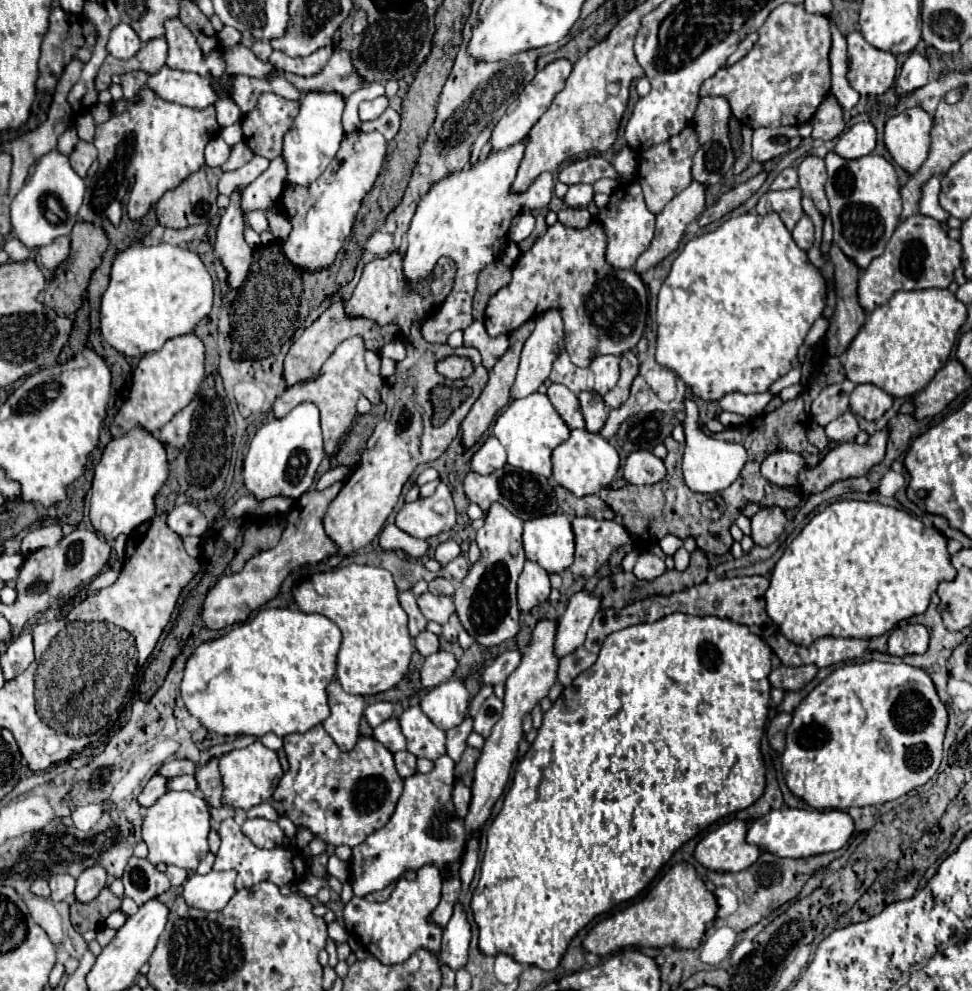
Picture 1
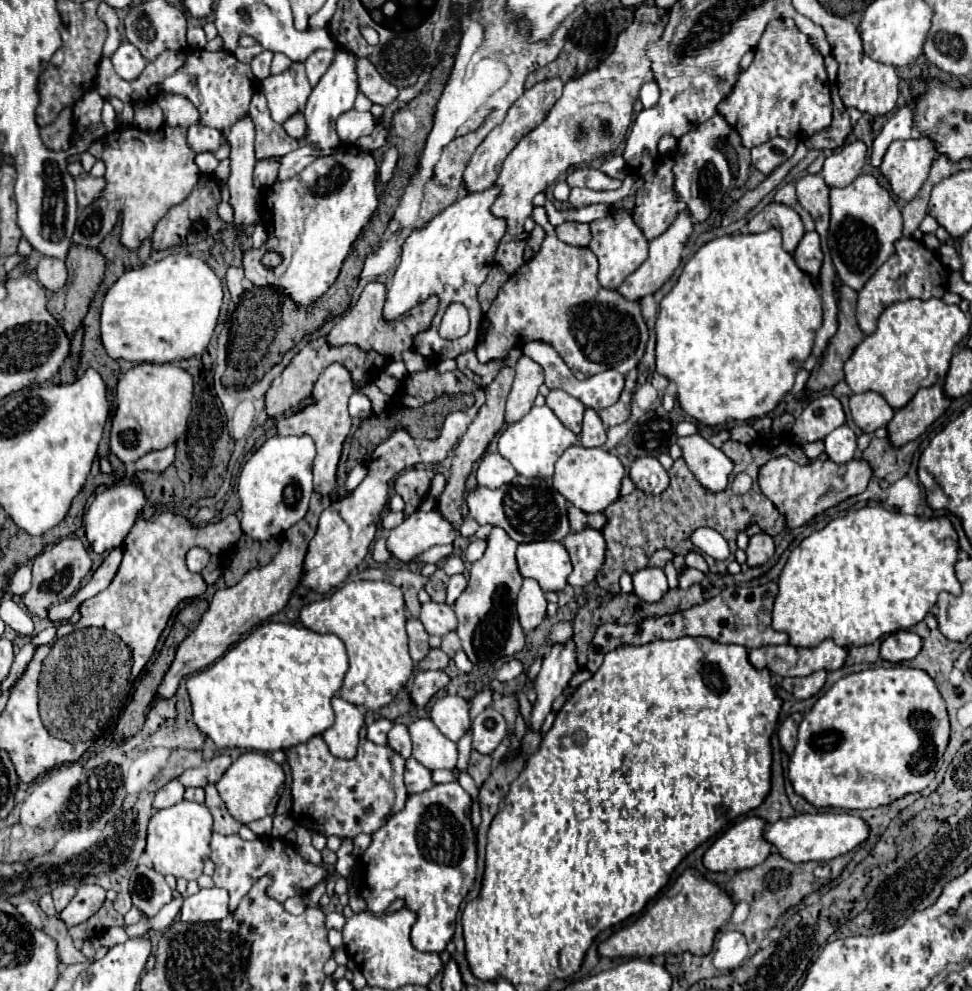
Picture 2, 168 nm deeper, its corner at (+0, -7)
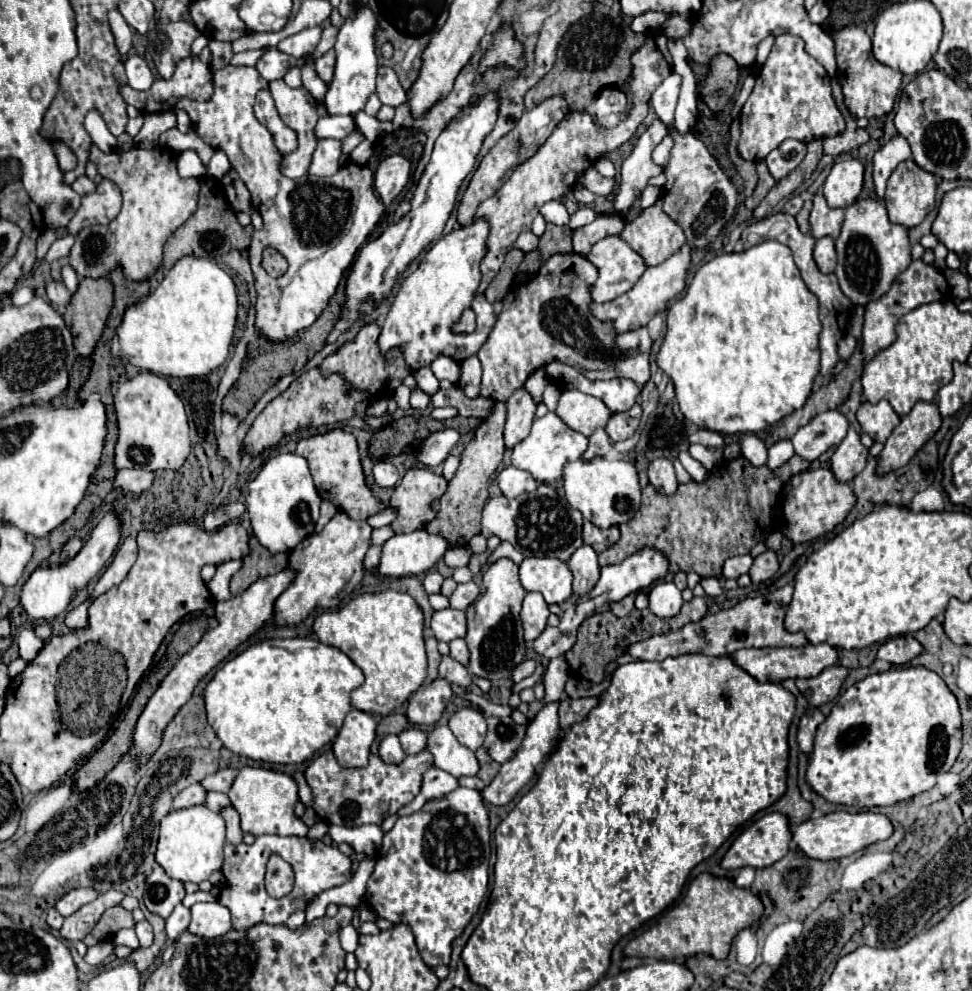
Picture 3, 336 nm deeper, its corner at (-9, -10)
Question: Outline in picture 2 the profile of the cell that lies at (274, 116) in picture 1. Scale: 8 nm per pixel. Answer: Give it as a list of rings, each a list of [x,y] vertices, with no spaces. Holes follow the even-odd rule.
[[[256,91],[250,103],[250,117],[256,125],[256,159],[280,159],[286,153],[298,149],[298,141],[286,135],[284,127],[270,117],[266,97],[262,91]]]

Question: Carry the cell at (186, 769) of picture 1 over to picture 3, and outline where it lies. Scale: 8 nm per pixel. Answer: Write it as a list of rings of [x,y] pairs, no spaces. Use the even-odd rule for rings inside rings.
[[[223,768],[219,772],[215,772],[213,776],[207,776],[201,784],[205,786],[205,790],[215,790],[215,792],[229,792],[233,780],[237,776],[235,768]]]

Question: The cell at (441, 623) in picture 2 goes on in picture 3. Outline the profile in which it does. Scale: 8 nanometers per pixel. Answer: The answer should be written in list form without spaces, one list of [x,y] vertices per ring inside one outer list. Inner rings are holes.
[[[445,608],[433,614],[431,630],[437,640],[451,642],[455,638],[465,638],[467,624],[465,624],[465,612],[455,608]]]

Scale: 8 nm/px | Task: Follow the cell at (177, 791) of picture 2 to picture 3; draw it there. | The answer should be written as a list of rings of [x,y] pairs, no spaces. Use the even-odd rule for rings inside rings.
[[[191,784],[189,788],[185,788],[183,792],[177,794],[173,806],[175,808],[191,808],[197,804],[205,804],[205,798],[207,798],[207,790],[201,784]]]

